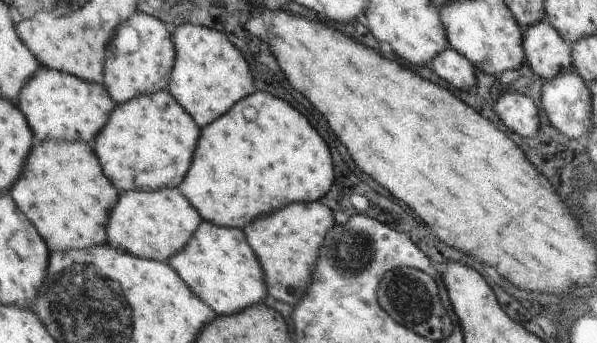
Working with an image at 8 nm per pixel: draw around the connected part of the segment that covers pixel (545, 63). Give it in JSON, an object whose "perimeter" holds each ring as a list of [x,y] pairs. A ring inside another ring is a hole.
{"perimeter":[[[547,20],[540,21],[534,26],[524,28],[522,31],[525,60],[540,78],[550,82],[560,73],[572,69],[571,45],[565,40],[562,40],[558,31],[550,25]]]}

